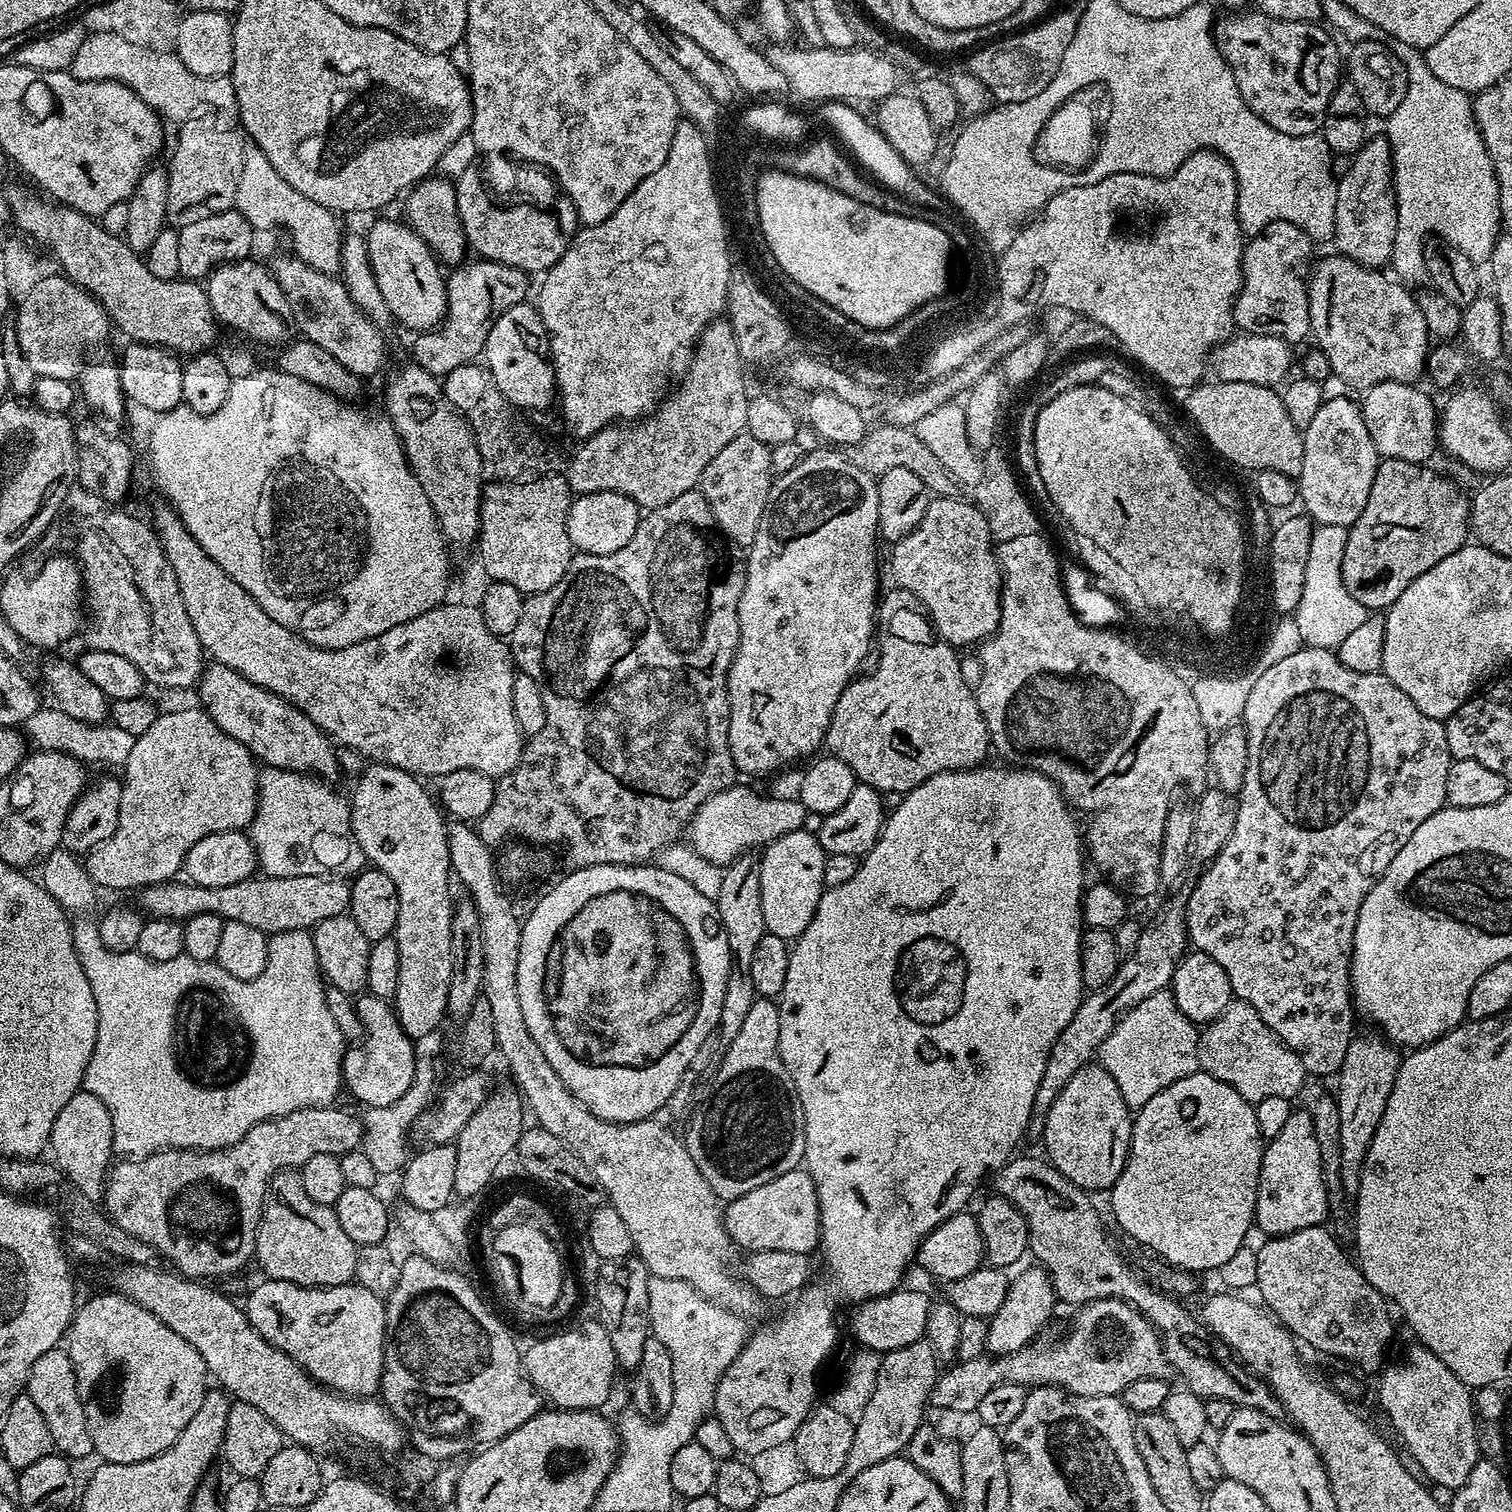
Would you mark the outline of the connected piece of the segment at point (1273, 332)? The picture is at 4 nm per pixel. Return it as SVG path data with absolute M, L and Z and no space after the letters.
M1285 220L1266 225L1245 243L1244 259L1240 261L1240 292L1232 305L1232 319L1237 329L1248 334L1277 336L1290 346L1309 339L1309 285L1300 276L1309 275L1312 247L1314 244L1310 237Z

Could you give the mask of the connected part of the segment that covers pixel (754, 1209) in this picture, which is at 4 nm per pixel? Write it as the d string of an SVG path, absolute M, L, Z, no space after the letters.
M803 1167L790 1170L746 1195L727 1201L723 1209L725 1230L734 1244L739 1248L745 1248L748 1254L753 1252L765 1252L766 1250L794 1250L795 1252L811 1253L812 1247L820 1244L820 1203L816 1193L816 1183L810 1178L810 1174Z

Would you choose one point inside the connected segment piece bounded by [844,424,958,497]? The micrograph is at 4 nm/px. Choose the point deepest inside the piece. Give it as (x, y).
(887, 447)

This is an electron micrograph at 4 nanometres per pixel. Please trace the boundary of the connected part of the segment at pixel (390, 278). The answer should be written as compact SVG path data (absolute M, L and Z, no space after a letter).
M396 220L378 221L366 232L366 243L370 266L374 270L378 290L382 290L382 298L386 298L391 319L413 328L416 334L437 327L448 310L448 285L428 243L407 223L399 224Z

